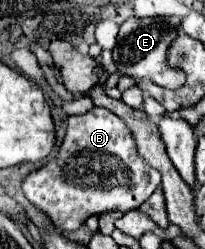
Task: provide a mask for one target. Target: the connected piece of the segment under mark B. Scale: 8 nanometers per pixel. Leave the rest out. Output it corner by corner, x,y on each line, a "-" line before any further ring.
92,108
86,114
70,116
66,136
58,154
30,172
22,190
58,230
74,232
90,216
104,212
136,210
158,188
160,174
138,158
132,134
126,124
106,108

